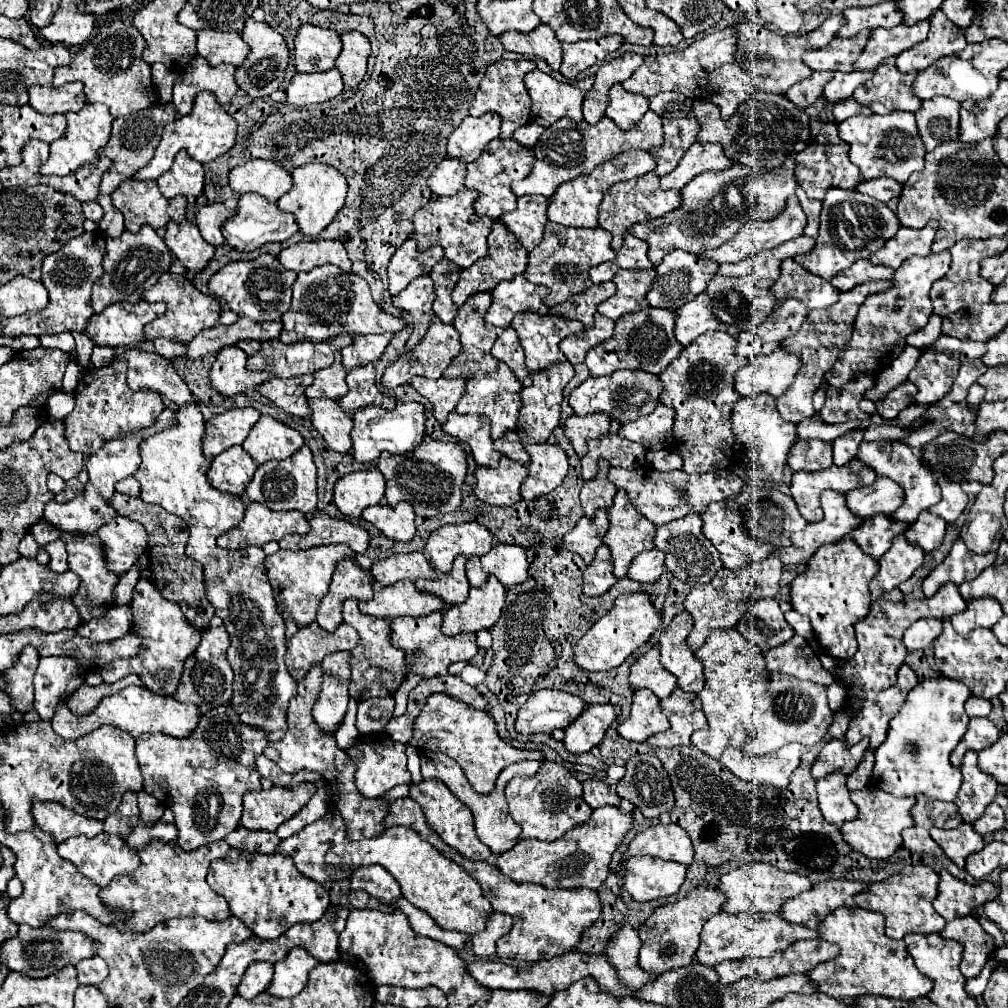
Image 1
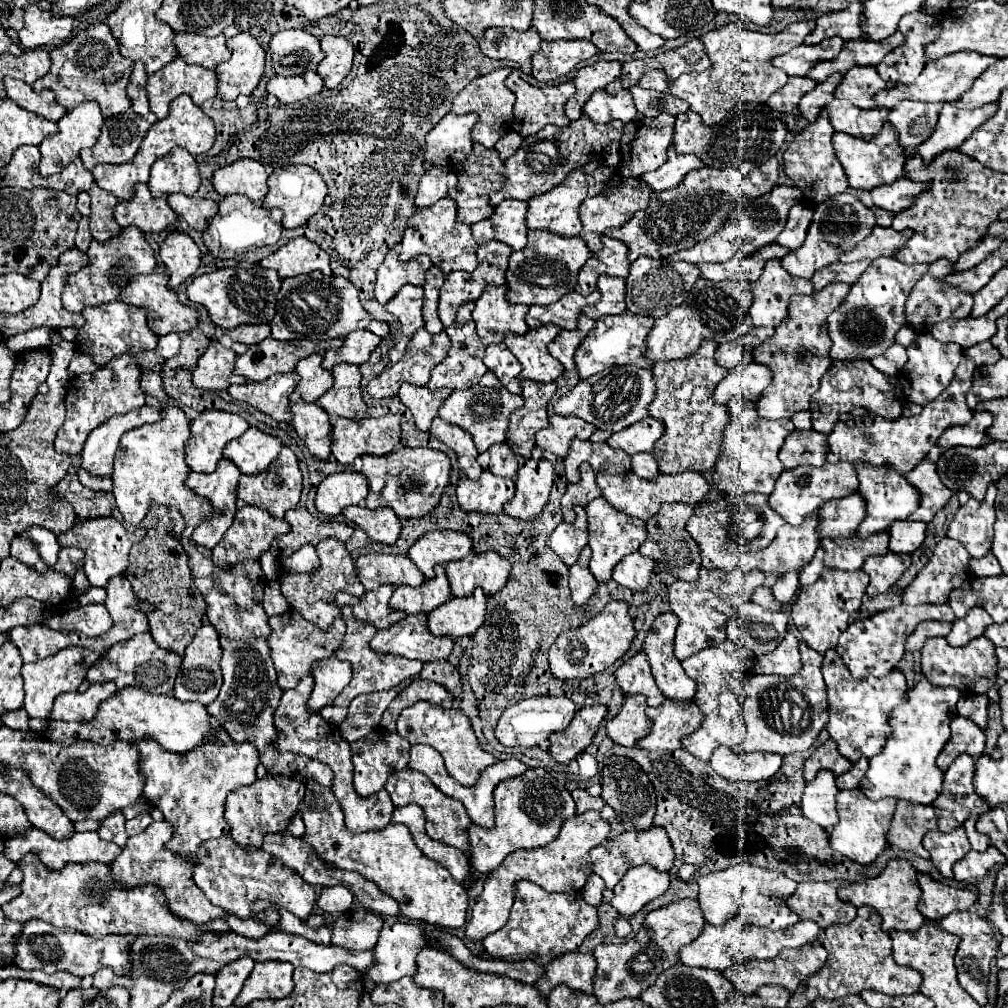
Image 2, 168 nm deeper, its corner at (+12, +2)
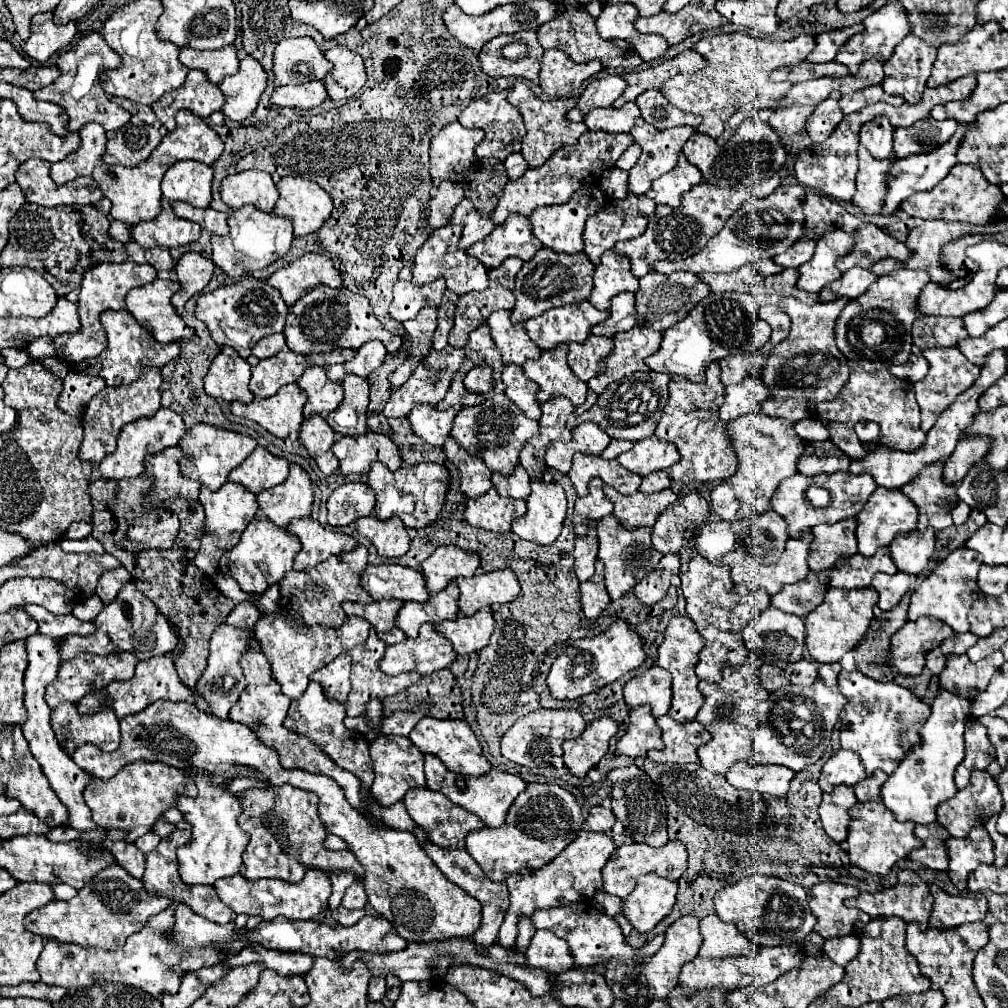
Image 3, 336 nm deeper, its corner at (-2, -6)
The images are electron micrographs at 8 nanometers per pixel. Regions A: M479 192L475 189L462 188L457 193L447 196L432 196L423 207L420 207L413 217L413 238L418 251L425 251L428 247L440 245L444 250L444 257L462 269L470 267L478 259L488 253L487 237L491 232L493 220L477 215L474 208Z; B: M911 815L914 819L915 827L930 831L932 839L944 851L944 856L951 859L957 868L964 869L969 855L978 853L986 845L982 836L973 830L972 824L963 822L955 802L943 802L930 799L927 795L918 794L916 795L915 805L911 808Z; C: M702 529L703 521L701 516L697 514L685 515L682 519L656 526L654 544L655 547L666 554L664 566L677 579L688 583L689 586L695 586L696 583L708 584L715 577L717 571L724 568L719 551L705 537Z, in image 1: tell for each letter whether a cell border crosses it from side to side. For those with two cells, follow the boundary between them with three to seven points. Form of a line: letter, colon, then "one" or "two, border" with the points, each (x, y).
A: one
B: two, border (963, 822), (952, 828), (933, 826), (929, 830)
C: one

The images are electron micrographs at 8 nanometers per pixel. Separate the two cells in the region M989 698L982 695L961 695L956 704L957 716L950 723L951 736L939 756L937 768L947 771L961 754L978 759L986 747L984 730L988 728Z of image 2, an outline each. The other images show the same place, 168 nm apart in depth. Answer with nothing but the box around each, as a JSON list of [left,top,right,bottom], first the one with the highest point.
[[956,694,990,730],[936,716,986,772]]

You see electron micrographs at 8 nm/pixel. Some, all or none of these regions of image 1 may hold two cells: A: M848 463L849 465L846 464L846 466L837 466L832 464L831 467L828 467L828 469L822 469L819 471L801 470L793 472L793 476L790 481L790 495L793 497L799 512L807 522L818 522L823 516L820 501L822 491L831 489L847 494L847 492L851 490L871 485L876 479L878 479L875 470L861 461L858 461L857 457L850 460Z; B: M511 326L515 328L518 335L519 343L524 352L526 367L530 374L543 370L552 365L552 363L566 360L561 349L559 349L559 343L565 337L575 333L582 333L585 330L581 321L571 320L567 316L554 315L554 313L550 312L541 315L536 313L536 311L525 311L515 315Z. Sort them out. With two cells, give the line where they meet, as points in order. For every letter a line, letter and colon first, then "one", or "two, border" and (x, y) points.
A: one
B: one

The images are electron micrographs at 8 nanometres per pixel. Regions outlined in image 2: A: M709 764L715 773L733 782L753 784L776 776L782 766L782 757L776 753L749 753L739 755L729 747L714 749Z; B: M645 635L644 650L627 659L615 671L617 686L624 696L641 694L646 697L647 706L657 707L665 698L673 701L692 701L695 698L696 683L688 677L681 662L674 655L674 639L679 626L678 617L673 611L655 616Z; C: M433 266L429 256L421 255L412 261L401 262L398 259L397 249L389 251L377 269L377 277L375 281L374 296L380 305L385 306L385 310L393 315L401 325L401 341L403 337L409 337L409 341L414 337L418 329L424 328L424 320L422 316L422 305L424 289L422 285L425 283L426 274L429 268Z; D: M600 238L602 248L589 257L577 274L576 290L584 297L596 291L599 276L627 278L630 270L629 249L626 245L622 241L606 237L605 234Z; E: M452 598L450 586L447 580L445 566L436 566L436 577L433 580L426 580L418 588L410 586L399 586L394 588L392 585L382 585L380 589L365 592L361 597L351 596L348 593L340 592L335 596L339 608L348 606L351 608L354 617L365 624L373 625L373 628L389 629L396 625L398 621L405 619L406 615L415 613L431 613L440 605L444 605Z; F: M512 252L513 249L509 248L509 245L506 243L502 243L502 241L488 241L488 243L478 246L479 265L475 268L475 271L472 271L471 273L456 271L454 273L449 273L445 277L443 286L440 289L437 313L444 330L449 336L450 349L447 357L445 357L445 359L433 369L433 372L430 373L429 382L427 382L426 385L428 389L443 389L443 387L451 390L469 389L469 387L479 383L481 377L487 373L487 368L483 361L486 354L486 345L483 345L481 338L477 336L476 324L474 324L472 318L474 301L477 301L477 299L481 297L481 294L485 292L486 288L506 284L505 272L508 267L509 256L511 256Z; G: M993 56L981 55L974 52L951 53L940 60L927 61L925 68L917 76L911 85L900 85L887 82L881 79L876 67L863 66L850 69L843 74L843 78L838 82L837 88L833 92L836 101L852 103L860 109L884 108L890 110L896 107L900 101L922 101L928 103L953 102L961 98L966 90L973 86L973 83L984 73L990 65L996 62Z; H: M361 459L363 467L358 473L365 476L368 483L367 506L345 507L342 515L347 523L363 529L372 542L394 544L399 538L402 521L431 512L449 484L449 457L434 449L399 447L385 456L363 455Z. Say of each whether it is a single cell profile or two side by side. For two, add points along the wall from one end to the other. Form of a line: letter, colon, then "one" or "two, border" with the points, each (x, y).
A: one
B: two, border (644, 650), (656, 687), (665, 697)
C: two, border (421, 286), (407, 283), (389, 302), (383, 305)
D: one
E: two, border (394, 588), (388, 604), (393, 609), (400, 610), (406, 614)
F: two, border (473, 302), (465, 302), (457, 310), (455, 319), (444, 328)
G: two, border (894, 84), (891, 88), (881, 89), (873, 97), (877, 106)
H: two, border (366, 507), (388, 506), (401, 521)

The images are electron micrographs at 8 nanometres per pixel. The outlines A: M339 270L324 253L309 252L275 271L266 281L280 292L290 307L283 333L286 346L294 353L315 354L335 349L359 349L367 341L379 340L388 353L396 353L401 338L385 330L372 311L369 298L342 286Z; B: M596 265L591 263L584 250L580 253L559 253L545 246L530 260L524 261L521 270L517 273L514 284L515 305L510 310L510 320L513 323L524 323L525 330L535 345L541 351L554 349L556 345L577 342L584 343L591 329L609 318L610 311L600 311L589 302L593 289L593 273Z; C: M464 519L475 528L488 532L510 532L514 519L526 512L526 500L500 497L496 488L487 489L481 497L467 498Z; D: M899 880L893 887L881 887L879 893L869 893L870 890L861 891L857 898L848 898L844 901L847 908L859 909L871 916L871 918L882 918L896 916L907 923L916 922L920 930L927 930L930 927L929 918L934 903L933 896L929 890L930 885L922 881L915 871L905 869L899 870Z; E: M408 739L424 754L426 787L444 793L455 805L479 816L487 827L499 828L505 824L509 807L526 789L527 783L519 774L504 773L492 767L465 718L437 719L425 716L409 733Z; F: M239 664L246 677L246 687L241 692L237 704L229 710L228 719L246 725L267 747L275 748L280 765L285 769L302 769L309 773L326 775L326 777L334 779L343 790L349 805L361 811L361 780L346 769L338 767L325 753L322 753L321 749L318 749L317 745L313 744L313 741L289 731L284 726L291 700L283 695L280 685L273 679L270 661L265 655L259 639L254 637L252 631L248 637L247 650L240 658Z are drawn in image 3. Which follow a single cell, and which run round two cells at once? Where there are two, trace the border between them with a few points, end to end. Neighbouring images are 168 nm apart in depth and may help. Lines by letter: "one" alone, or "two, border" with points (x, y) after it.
A: two, border (342, 286), (331, 287), (326, 284), (319, 284), (305, 292), (290, 308)
B: two, border (587, 300), (548, 308), (537, 316), (523, 322)
C: one
D: one
E: two, border (424, 754), (431, 753), (435, 755), (459, 778), (464, 776), (481, 776), (492, 768)
F: one

